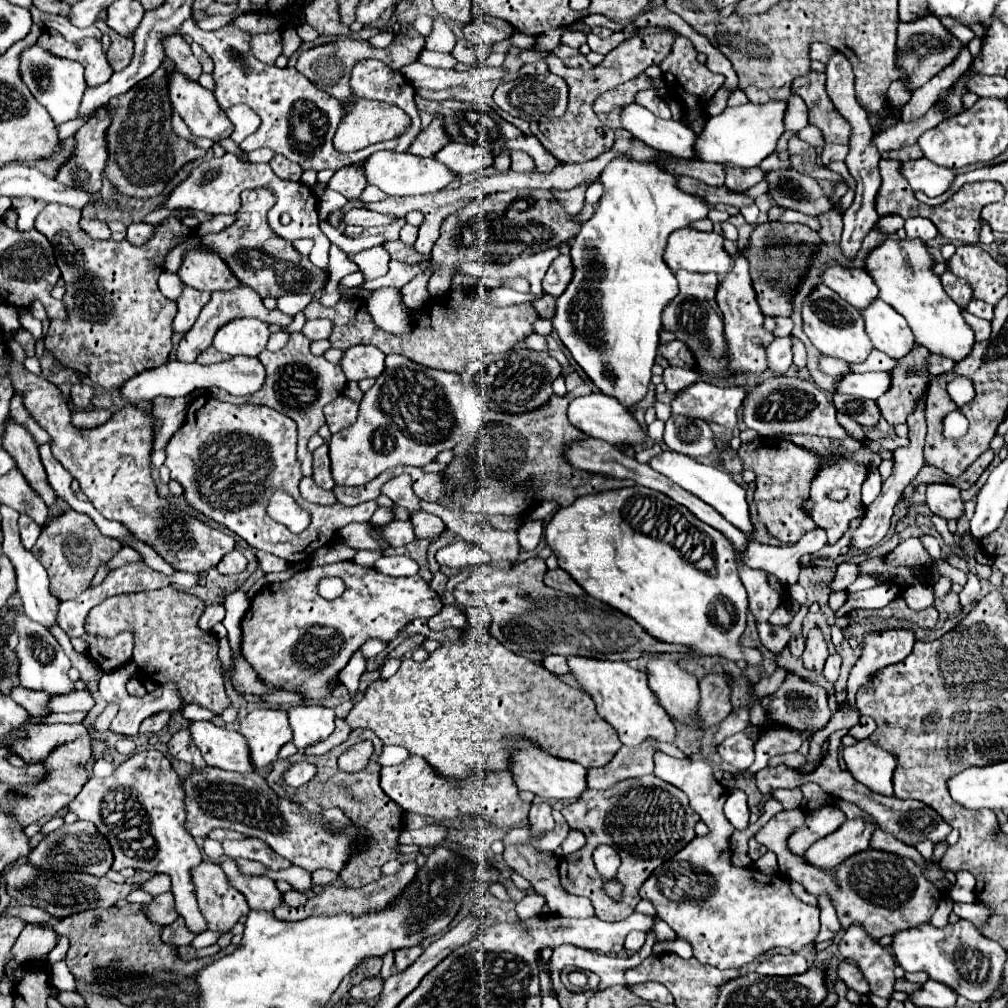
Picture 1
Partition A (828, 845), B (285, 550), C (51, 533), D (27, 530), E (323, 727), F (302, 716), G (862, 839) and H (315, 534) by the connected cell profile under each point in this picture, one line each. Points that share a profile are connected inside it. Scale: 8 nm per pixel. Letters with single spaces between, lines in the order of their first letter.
A G
B H
C
D
E F

